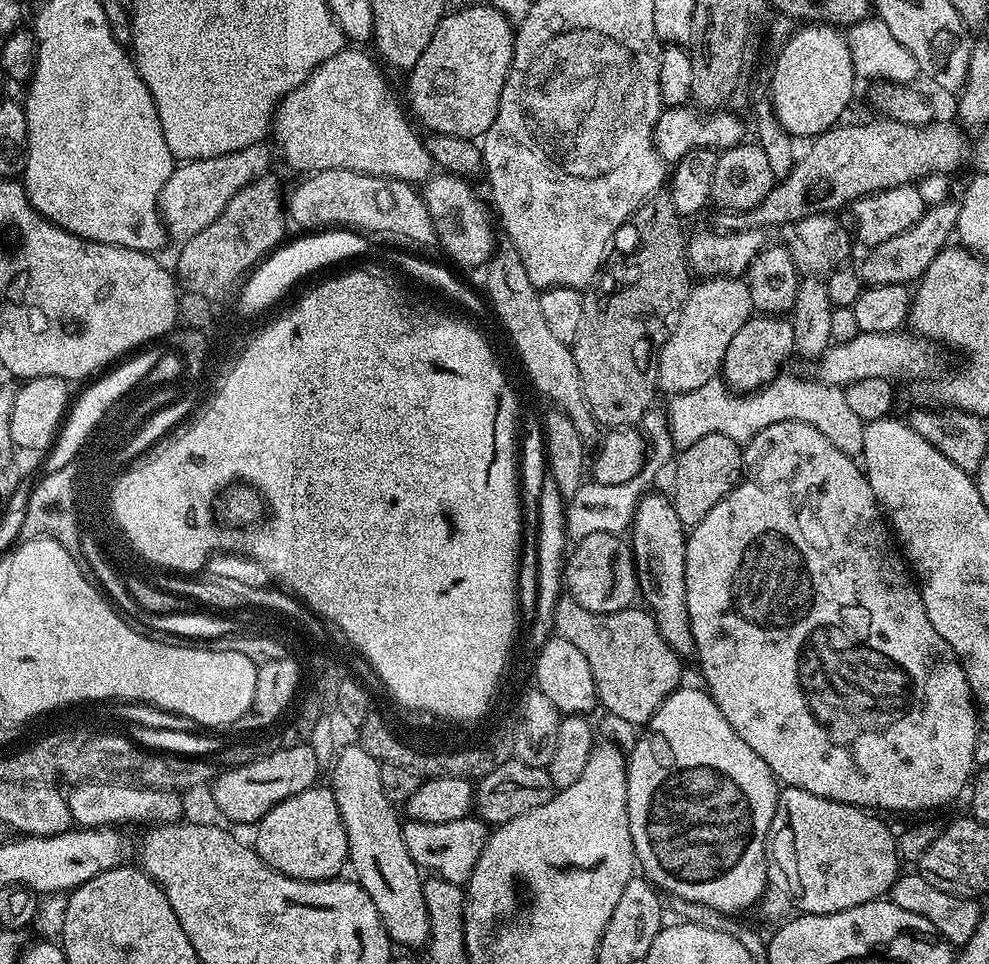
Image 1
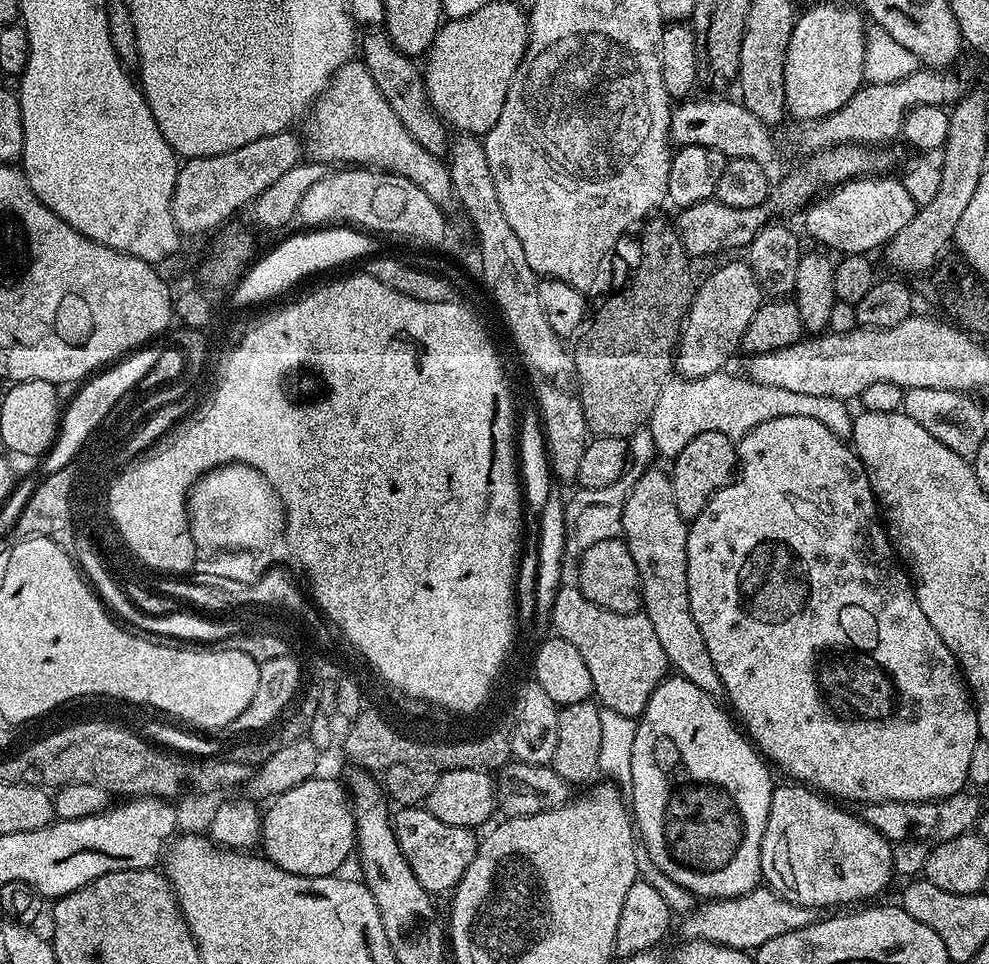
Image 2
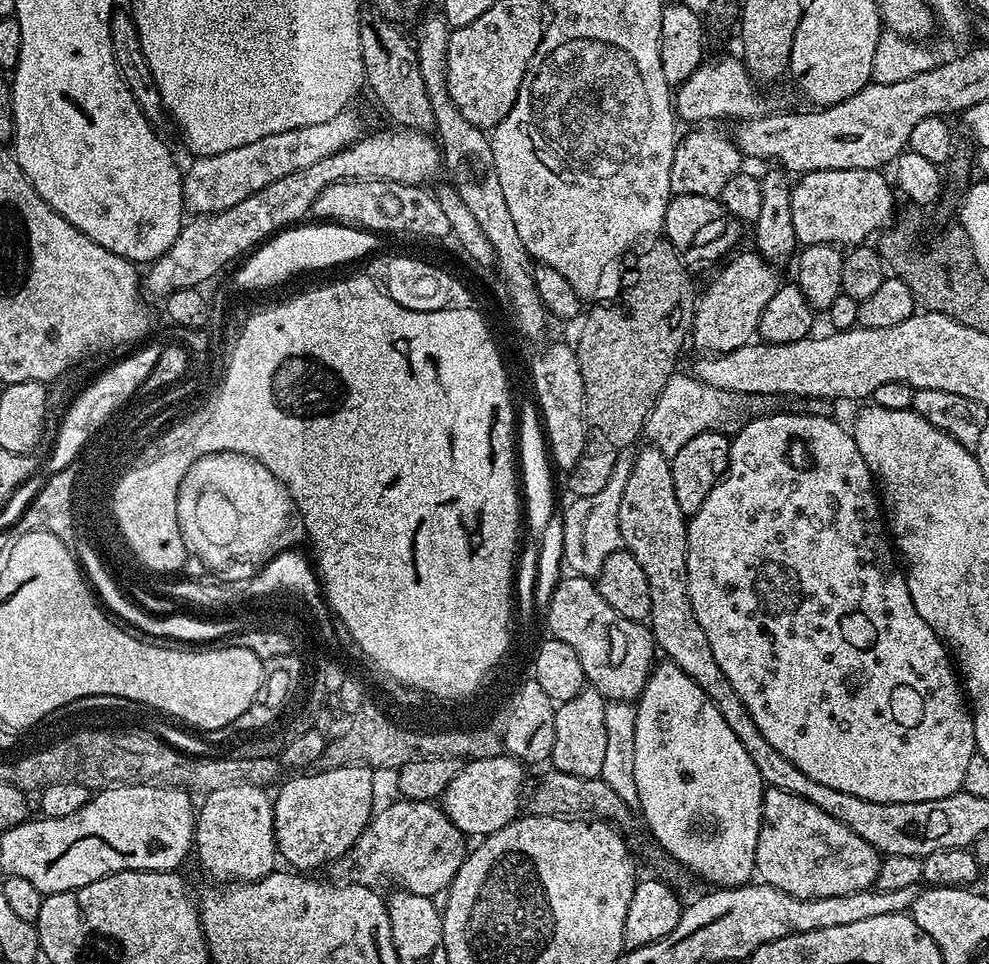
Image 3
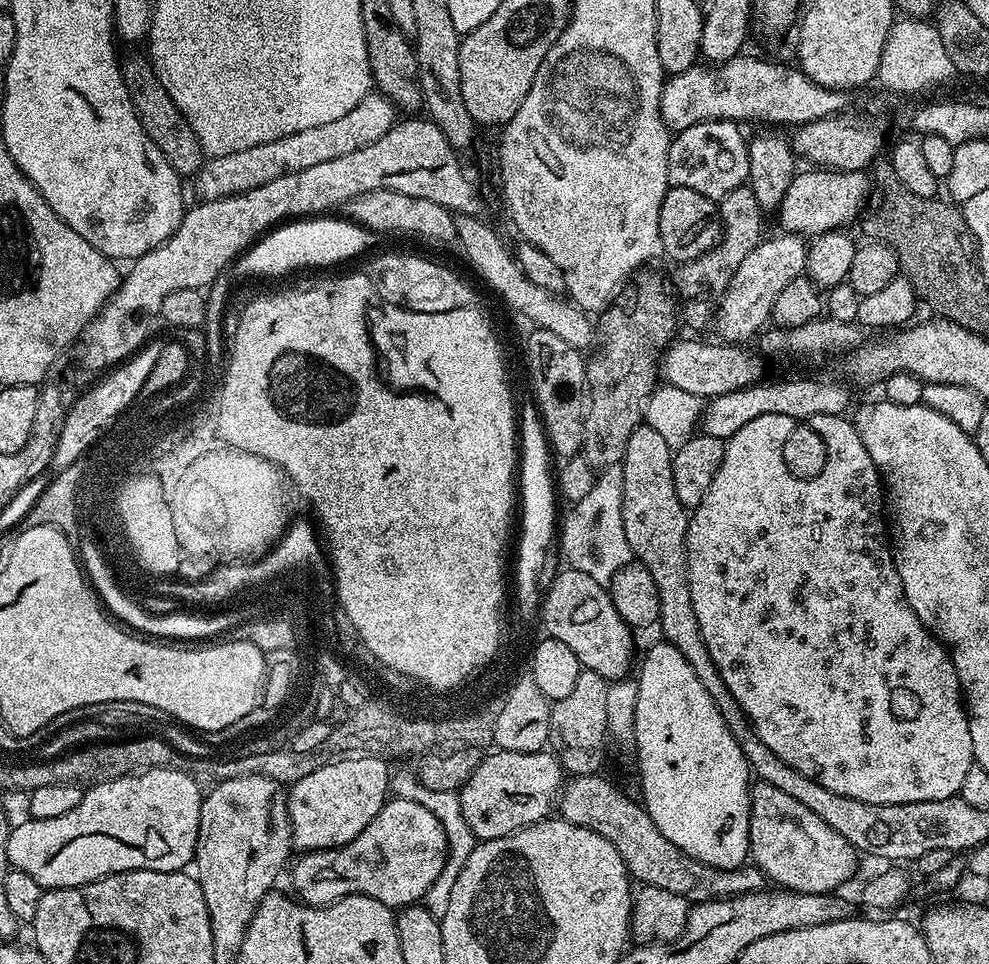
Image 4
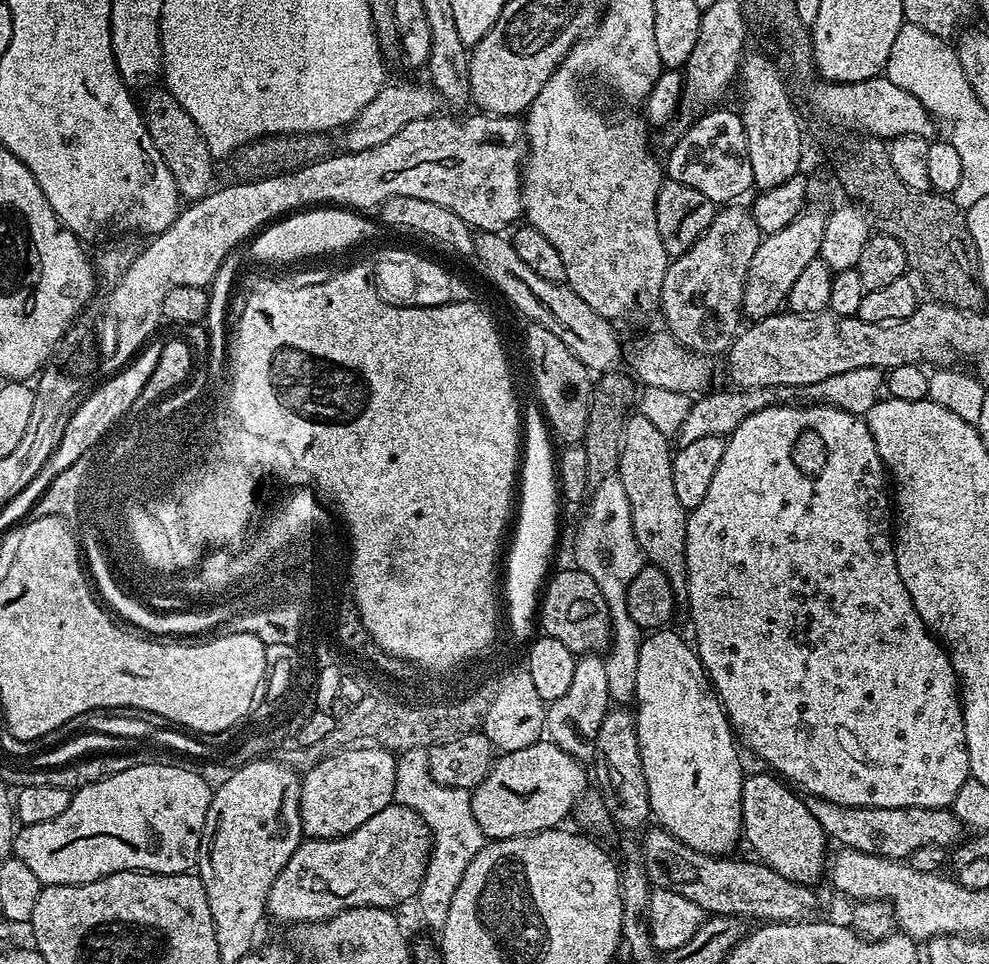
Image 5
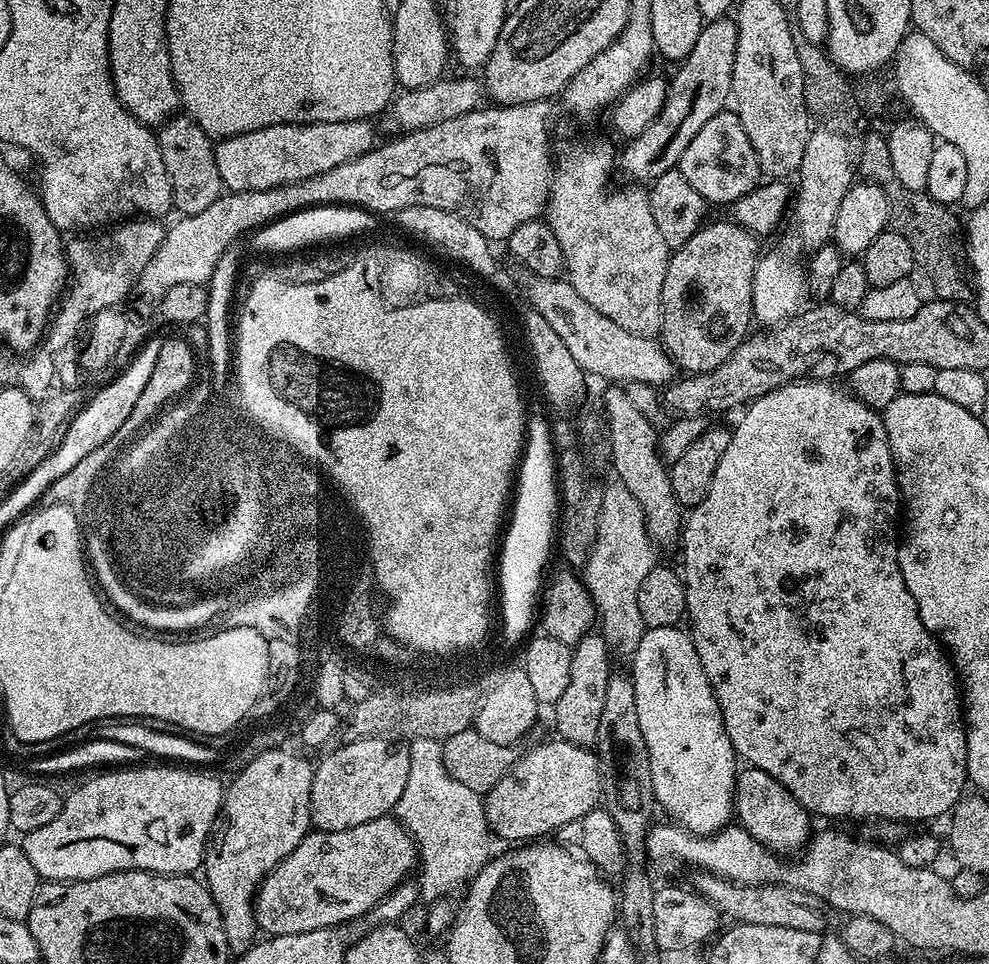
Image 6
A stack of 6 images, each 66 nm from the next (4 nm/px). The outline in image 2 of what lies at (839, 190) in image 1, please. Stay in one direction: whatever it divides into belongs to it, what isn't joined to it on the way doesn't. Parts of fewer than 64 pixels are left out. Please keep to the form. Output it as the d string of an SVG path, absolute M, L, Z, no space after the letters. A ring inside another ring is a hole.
M841 146L838 148L821 148L815 154L809 155L805 164L797 166L793 172L788 172L780 181L773 183L768 189L767 198L758 206L735 208L726 206L715 198L703 200L689 208L679 209L680 224L678 231L680 241L689 257L716 256L719 252L728 252L731 248L747 249L748 243L756 237L758 230L777 218L788 218L803 213L813 200L829 191L830 186L844 184L848 180L858 180L861 176L880 174L885 171L888 156L884 150L872 146Z

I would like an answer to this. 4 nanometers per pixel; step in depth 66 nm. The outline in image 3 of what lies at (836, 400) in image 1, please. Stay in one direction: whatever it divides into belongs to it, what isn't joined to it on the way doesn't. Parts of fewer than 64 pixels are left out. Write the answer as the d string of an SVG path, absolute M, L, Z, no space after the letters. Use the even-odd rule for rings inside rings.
M673 374L666 382L662 394L654 402L652 412L648 415L646 436L649 436L651 447L662 450L666 457L672 457L698 434L719 429L720 424L728 424L736 416L741 401L737 393L727 392L718 386L704 384L695 375L680 376Z

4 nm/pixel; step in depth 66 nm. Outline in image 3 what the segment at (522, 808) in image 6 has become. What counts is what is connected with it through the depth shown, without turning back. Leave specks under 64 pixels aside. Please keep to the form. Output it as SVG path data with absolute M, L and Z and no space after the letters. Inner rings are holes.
M507 754L468 760L458 770L458 774L454 774L442 797L442 807L448 815L448 821L458 826L458 830L468 838L483 838L502 830L502 826L521 815L522 801L526 796L524 771L525 765Z

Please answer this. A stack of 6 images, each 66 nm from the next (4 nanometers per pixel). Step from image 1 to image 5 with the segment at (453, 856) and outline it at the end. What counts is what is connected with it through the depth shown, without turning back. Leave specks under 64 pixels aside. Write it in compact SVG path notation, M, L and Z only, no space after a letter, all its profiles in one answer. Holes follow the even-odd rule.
M387 804L349 836L301 842L270 886L267 915L284 924L304 926L348 908L399 909L399 904L417 895L432 846L429 830L414 810Z

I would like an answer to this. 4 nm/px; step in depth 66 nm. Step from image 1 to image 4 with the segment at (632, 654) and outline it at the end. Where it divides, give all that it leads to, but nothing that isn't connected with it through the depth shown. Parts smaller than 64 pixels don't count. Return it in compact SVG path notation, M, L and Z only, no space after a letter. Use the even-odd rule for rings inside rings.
M565 567L555 573L543 595L542 620L547 630L545 633L574 651L583 669L602 674L609 682L623 679L629 673L627 670L632 658L634 634L618 614L605 585L594 581L585 571Z

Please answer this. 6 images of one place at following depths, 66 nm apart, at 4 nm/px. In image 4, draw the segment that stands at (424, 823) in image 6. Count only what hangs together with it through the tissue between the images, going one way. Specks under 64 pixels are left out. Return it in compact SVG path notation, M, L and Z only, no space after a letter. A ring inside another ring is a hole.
M413 769L396 771L390 778L391 793L399 800L418 802L420 806L425 806L440 822L443 829L446 830L446 838L448 844L448 861L444 863L442 874L434 880L430 886L430 890L424 896L424 907L436 919L445 916L447 907L450 904L450 893L457 882L457 876L461 873L462 866L465 865L466 859L470 856L477 846L476 836L470 830L470 826L466 823L466 818L462 815L461 802L457 791L434 791L428 787L422 786L420 780L417 779Z

